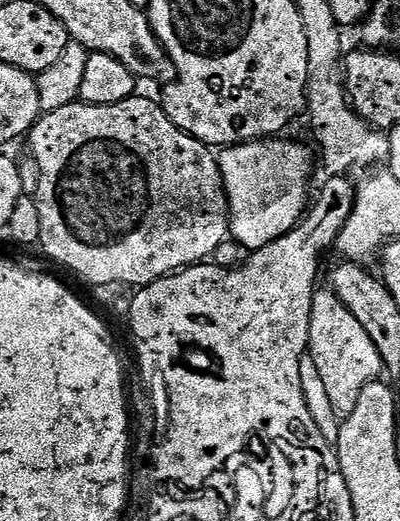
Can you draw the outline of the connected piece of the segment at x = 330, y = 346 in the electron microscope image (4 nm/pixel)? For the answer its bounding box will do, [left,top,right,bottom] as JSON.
[309,290,384,418]

